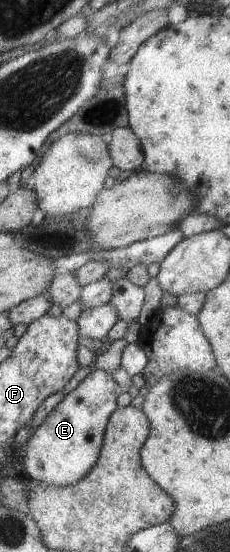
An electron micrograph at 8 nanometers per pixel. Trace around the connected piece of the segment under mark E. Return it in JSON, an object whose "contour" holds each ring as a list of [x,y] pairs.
{"contour":[[[92,369],[92,372],[80,382],[62,401],[47,415],[41,426],[38,426],[24,446],[23,461],[20,473],[36,479],[40,484],[65,488],[80,483],[101,459],[105,445],[105,435],[110,418],[119,408],[119,397],[123,388],[114,381],[112,374],[104,370]]]}

